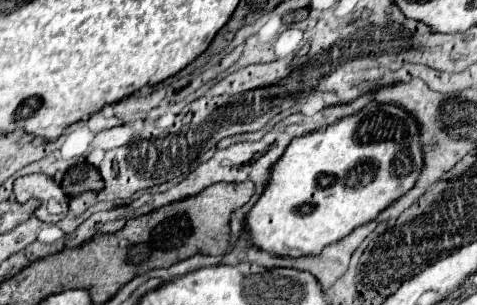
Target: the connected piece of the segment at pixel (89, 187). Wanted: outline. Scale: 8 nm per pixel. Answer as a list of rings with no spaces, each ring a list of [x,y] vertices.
[[[77,163],[75,167],[71,167],[65,173],[65,179],[63,179],[61,187],[63,187],[65,195],[75,197],[75,195],[81,195],[85,191],[101,191],[103,189],[103,179],[93,165]]]

